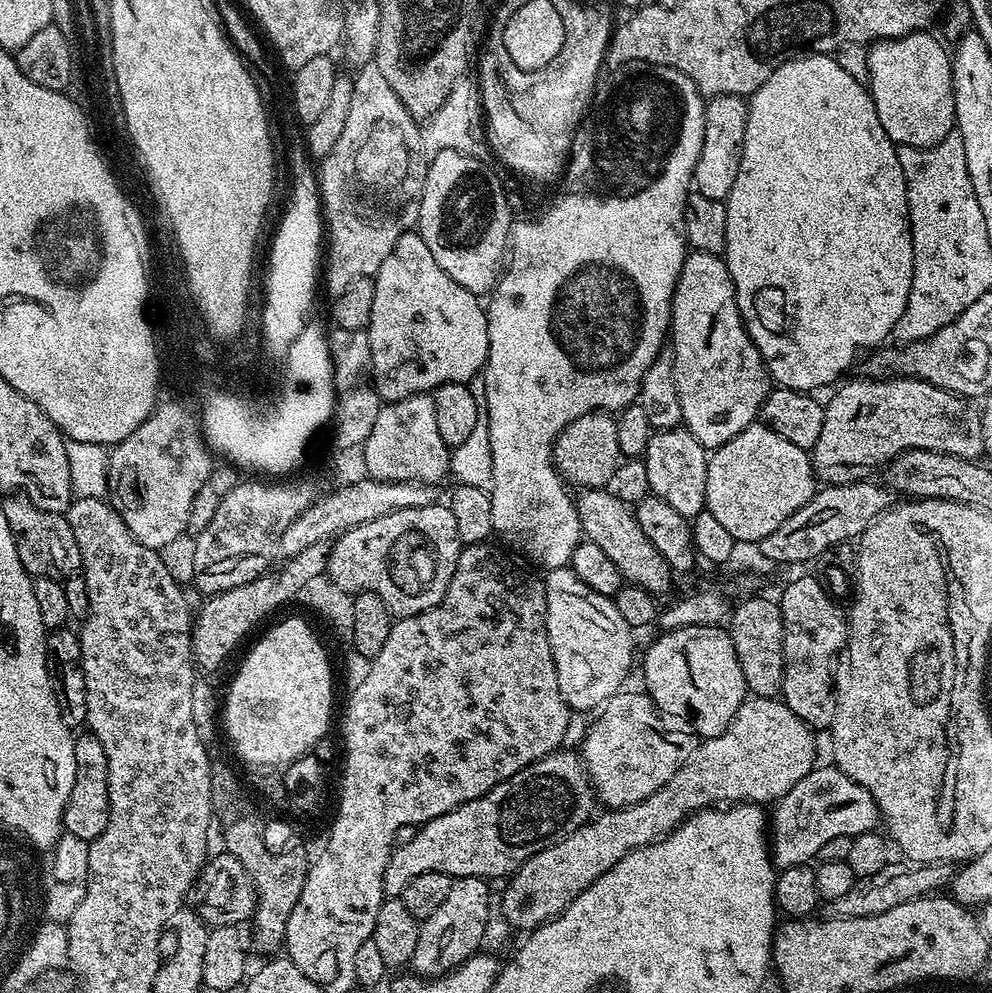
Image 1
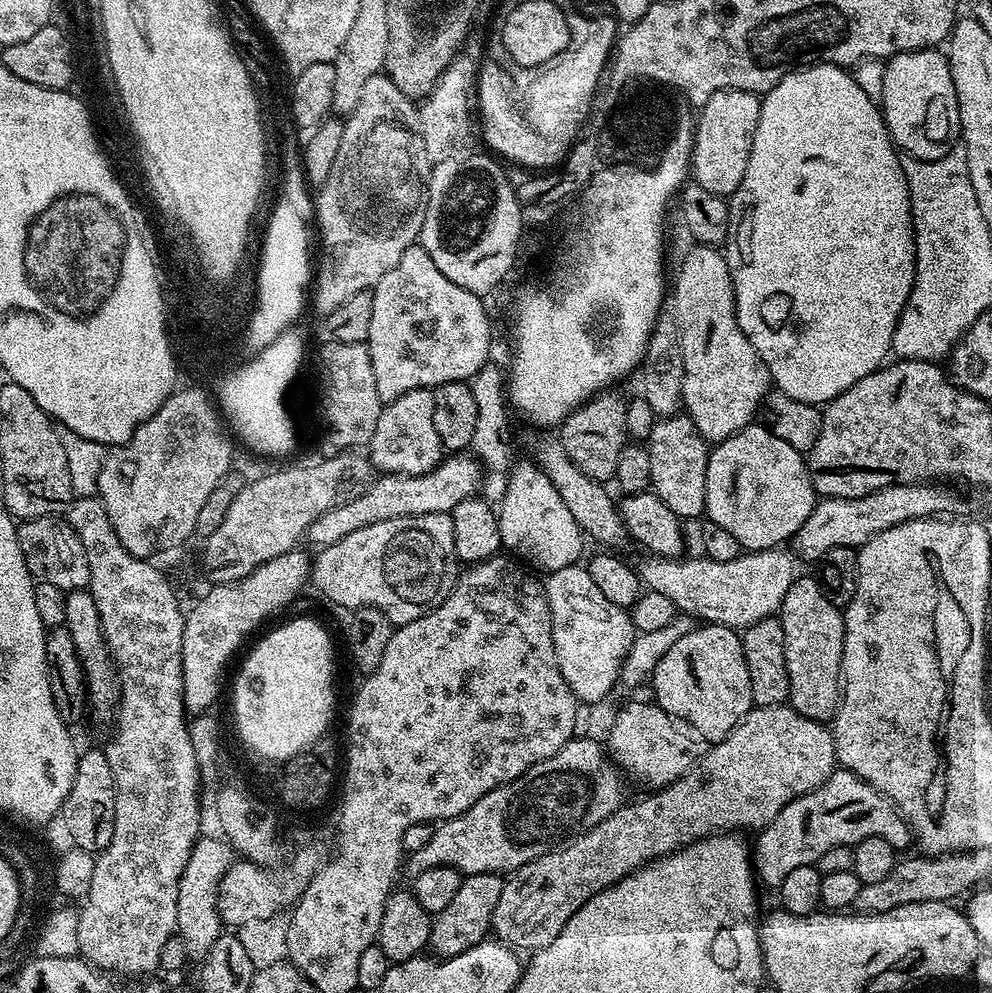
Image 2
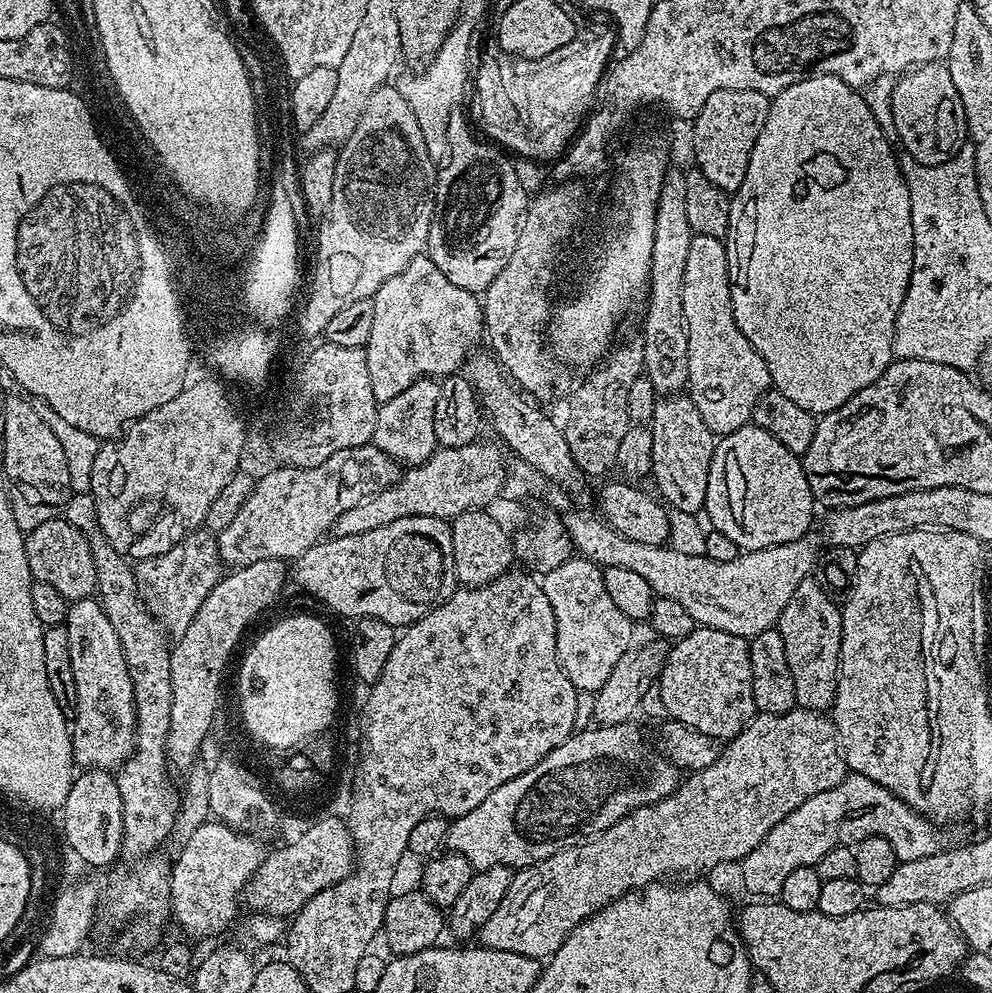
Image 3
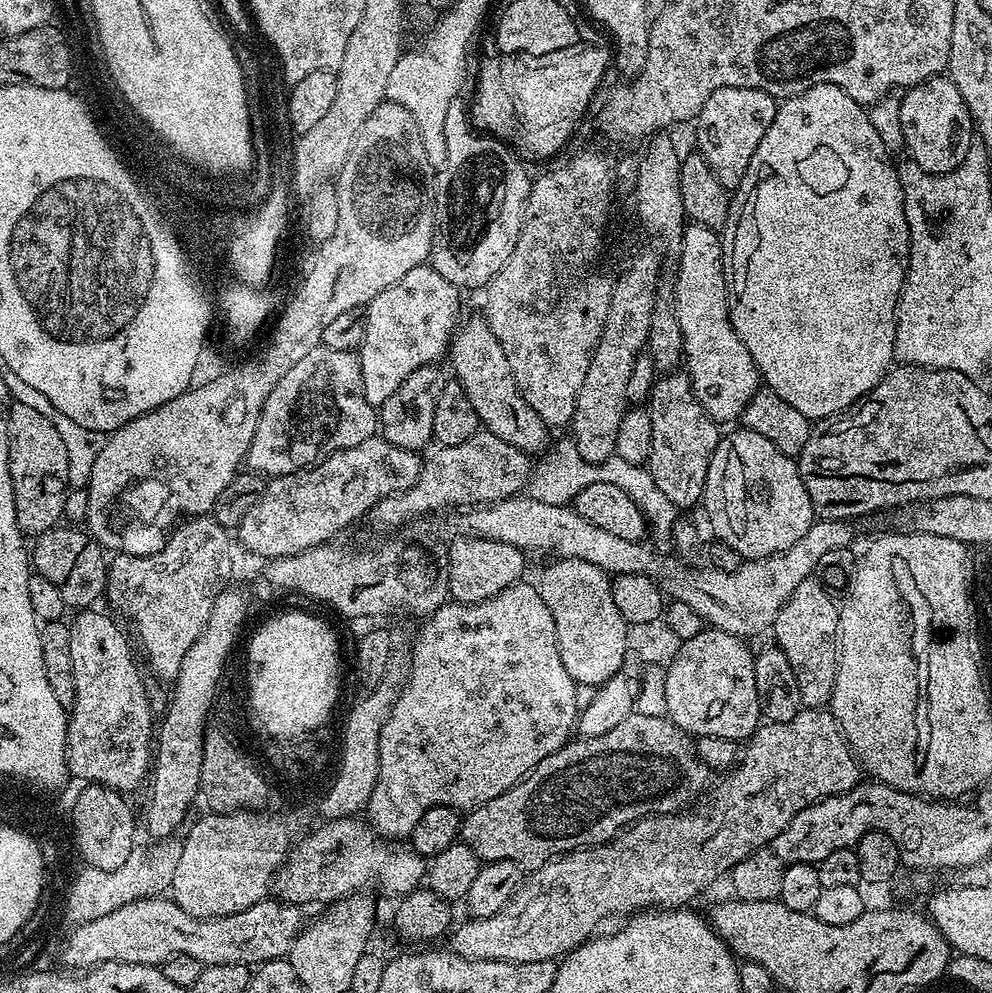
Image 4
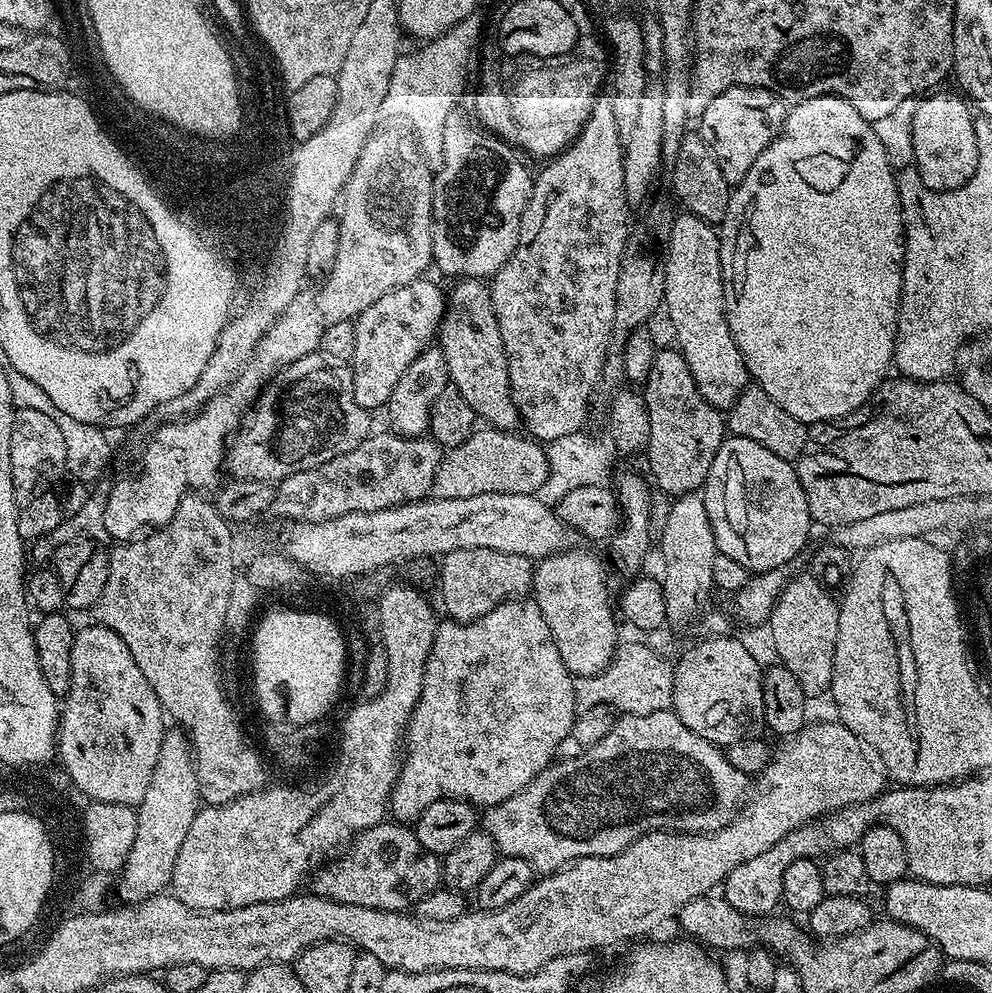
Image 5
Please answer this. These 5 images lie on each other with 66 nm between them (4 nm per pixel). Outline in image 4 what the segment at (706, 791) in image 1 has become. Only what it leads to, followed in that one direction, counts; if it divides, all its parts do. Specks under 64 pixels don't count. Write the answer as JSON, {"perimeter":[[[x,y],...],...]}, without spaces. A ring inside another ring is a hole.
{"perimeter":[[[804,708],[794,718],[790,718],[790,722],[782,722],[781,724],[761,723],[760,727],[756,729],[756,733],[748,737],[746,747],[748,747],[748,753],[745,756],[743,753],[739,763],[727,773],[727,776],[729,775],[728,781],[720,788],[720,797],[717,798],[716,804],[721,808],[721,812],[717,820],[707,820],[704,816],[688,816],[689,814],[646,816],[644,819],[636,821],[635,824],[629,824],[620,835],[615,836],[612,840],[607,840],[604,844],[594,844],[591,848],[578,848],[574,852],[566,852],[563,856],[558,856],[548,864],[542,865],[541,868],[529,871],[521,879],[520,889],[508,899],[506,906],[502,906],[502,910],[498,914],[468,918],[468,921],[460,929],[457,927],[450,936],[450,941],[452,940],[451,951],[462,958],[470,958],[471,960],[497,960],[498,962],[514,962],[515,964],[556,960],[567,956],[579,944],[585,944],[588,940],[591,940],[593,936],[597,935],[599,928],[596,927],[603,920],[610,919],[611,916],[628,918],[645,910],[667,910],[691,905],[691,900],[699,892],[706,891],[723,872],[724,875],[731,873],[733,866],[742,862],[742,858],[746,858],[752,852],[757,852],[763,844],[769,844],[782,830],[786,830],[786,826],[799,812],[806,810],[811,804],[817,804],[819,800],[824,800],[828,796],[841,796],[843,792],[848,792],[856,787],[862,780],[862,776],[860,776],[861,765],[858,763],[856,753],[852,751],[848,741],[844,739],[844,734],[840,731],[840,726],[833,718],[831,711],[824,708]]]}

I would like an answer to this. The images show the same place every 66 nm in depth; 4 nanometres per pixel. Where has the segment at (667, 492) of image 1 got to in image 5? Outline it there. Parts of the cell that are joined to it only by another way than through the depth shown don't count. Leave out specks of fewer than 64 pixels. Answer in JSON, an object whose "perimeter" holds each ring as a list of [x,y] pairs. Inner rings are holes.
{"perimeter":[[[661,347],[659,351],[657,351],[656,357],[654,358],[654,367],[650,369],[648,379],[643,385],[642,395],[646,402],[646,410],[650,414],[650,442],[646,449],[646,457],[648,456],[648,468],[652,471],[652,476],[656,479],[657,486],[660,487],[662,491],[669,492],[669,497],[672,498],[699,493],[701,489],[703,489],[706,474],[710,474],[710,466],[714,462],[714,454],[718,454],[720,443],[726,438],[726,420],[722,415],[721,409],[710,406],[710,402],[706,402],[706,398],[702,398],[702,394],[690,374],[690,366],[686,362],[686,358],[675,347]]]}

